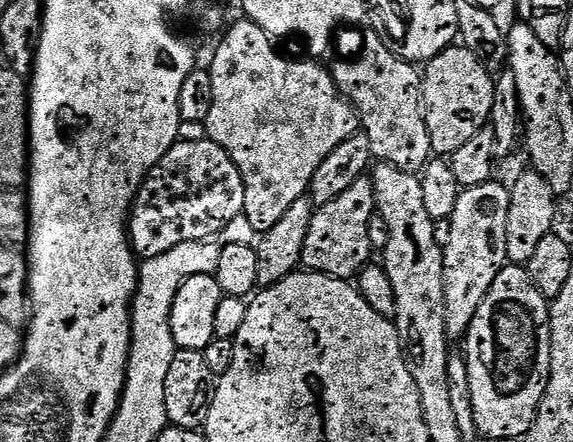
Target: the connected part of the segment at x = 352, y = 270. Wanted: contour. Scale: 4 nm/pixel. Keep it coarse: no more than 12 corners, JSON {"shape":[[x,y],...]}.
{"shape":[[372,179],[311,217],[302,269],[354,279],[372,261]]}

